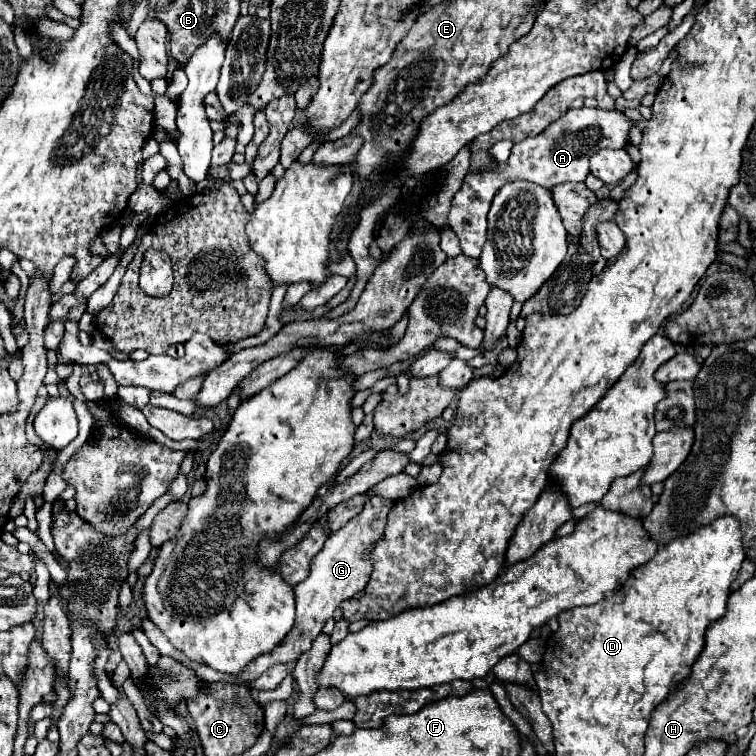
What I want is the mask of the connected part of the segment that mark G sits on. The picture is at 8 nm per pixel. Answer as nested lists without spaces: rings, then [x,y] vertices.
[[[369,495],[361,513],[357,517],[353,517],[347,527],[343,527],[343,529],[339,529],[339,531],[335,531],[327,537],[323,549],[311,561],[309,577],[295,587],[297,619],[295,619],[293,629],[283,639],[283,645],[279,645],[273,653],[257,657],[237,677],[241,677],[243,681],[253,681],[261,673],[265,673],[271,665],[297,661],[301,653],[311,649],[315,637],[321,633],[323,625],[331,619],[331,615],[339,607],[339,603],[365,589],[369,575],[371,575],[371,569],[373,569],[371,549],[375,547],[375,541],[383,539],[383,531],[385,531],[385,525],[387,525],[387,513],[391,511],[391,507],[393,507],[391,499],[381,497],[381,495]]]

